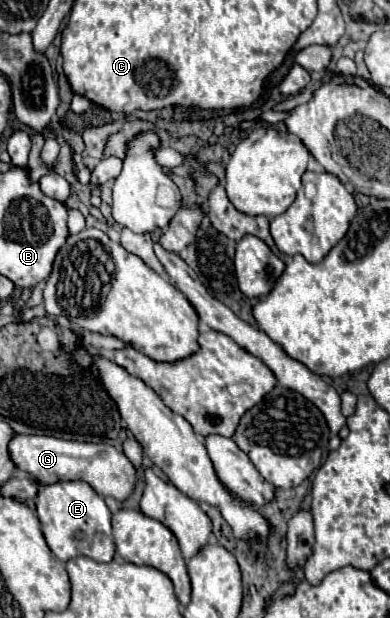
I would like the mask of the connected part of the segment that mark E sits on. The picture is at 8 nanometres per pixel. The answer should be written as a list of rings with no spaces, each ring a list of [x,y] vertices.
[[[60,481],[46,485],[36,497],[36,511],[42,523],[44,539],[56,559],[68,561],[78,555],[86,555],[94,561],[108,563],[114,557],[114,541],[110,527],[110,509],[90,485],[84,481]]]

